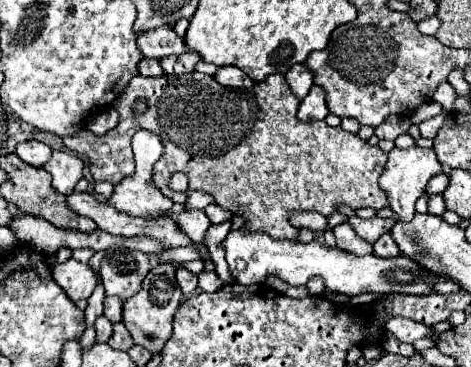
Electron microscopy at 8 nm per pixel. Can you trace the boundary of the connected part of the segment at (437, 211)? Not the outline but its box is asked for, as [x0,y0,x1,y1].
[429,195,447,215]

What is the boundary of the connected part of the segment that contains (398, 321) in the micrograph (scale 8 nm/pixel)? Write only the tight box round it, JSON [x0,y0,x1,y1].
[383,317,429,343]

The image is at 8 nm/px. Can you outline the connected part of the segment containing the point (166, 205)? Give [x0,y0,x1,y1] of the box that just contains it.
[107,137,173,217]

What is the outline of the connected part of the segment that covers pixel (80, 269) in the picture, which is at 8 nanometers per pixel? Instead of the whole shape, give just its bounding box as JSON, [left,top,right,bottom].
[53,259,97,301]

